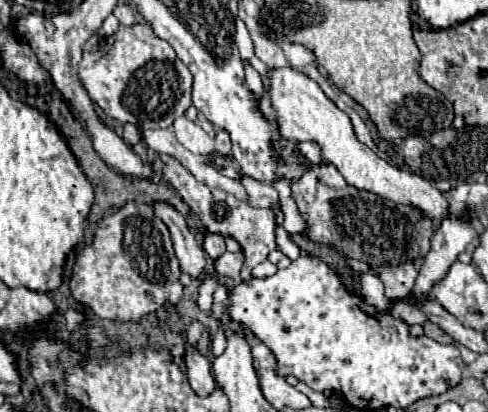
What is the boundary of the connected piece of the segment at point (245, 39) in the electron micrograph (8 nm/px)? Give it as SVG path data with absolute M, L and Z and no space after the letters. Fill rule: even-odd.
M236 19L236 45L238 45L238 51L240 51L240 57L244 61L248 61L264 79L264 85L268 85L268 67L254 55L254 45L252 45L252 39L248 35L248 29L246 25Z

